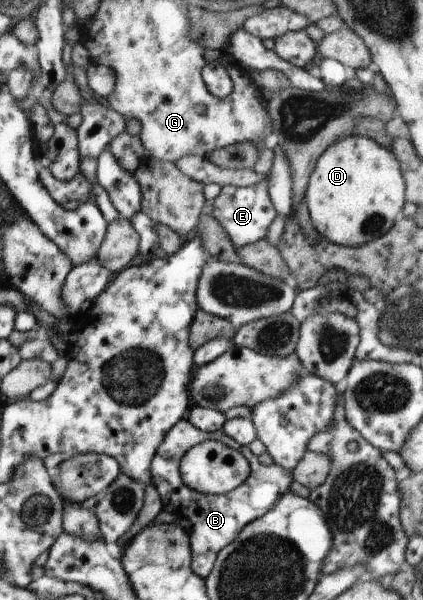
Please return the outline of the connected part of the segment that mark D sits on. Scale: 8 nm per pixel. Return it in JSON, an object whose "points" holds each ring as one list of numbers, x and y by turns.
{"points":[[349,136,330,144,310,172,304,201,316,233,341,246,357,246,386,233,404,205,404,184,392,151,372,138]]}

